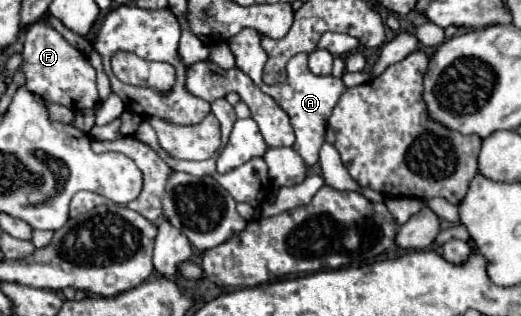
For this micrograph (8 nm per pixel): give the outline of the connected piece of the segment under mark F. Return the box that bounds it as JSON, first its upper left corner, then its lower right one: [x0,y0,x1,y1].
[22,18,100,110]

